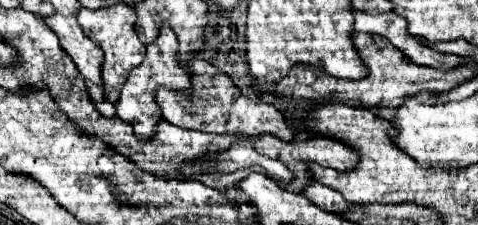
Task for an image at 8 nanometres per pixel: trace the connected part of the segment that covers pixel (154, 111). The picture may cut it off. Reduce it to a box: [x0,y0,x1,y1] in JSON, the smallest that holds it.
[115,25,191,141]

